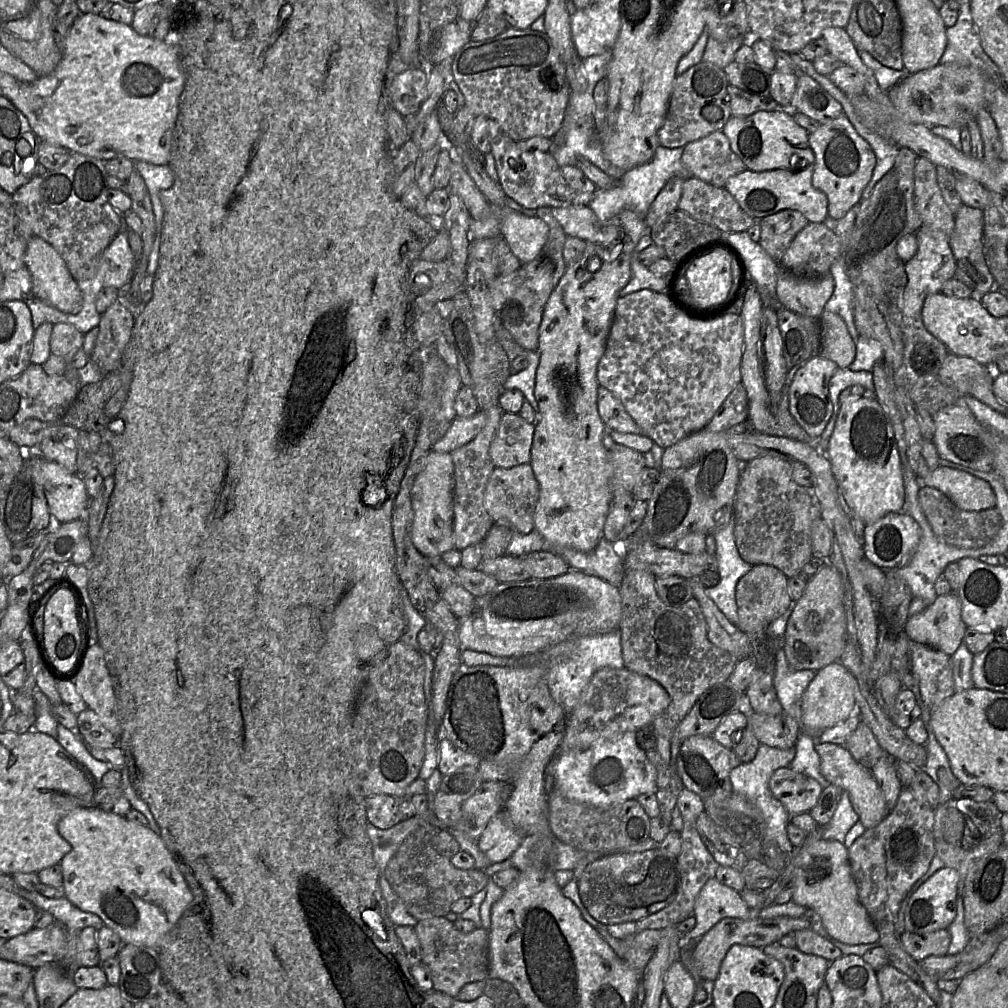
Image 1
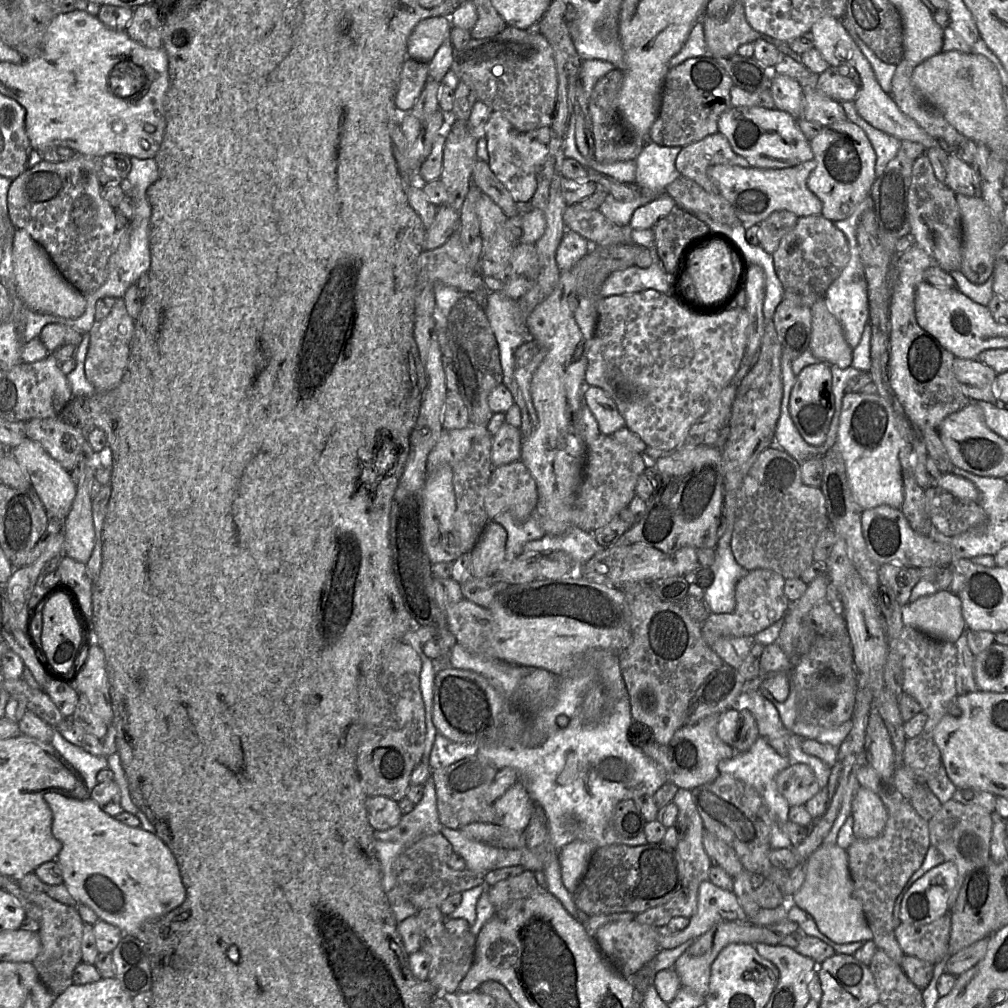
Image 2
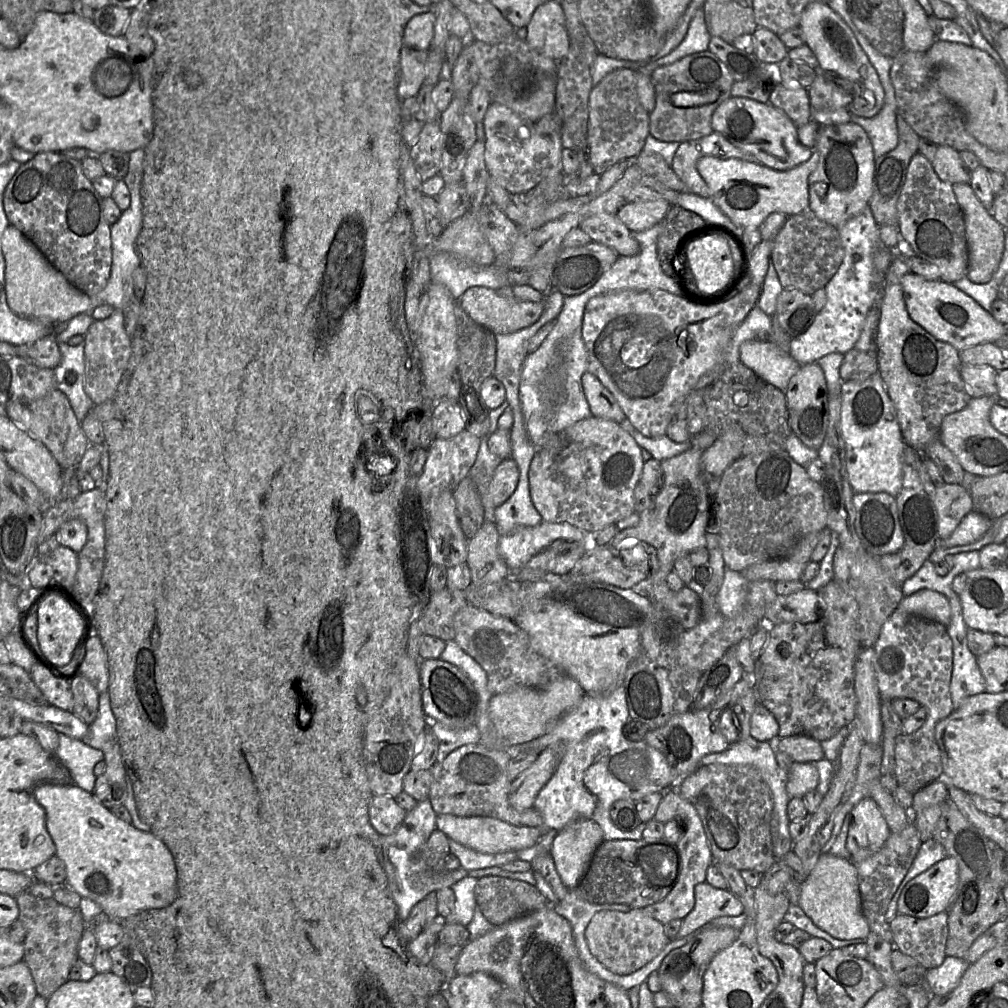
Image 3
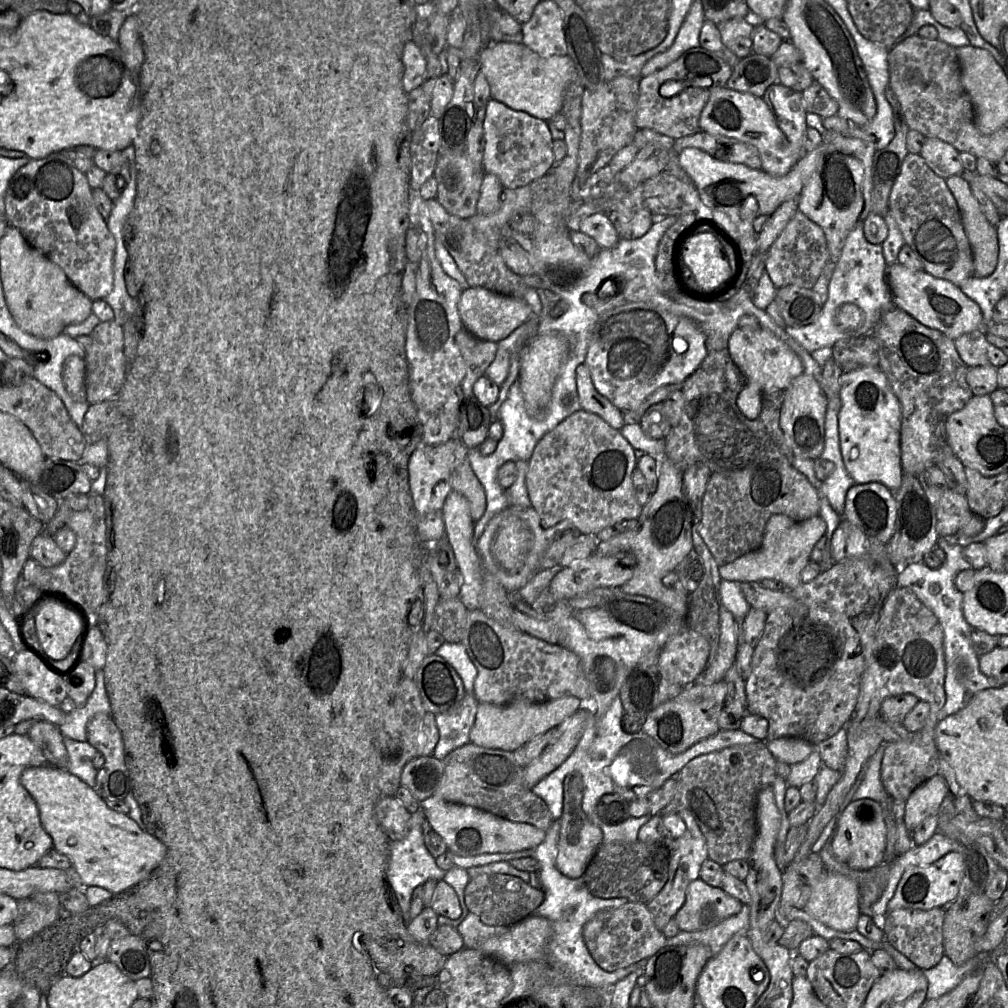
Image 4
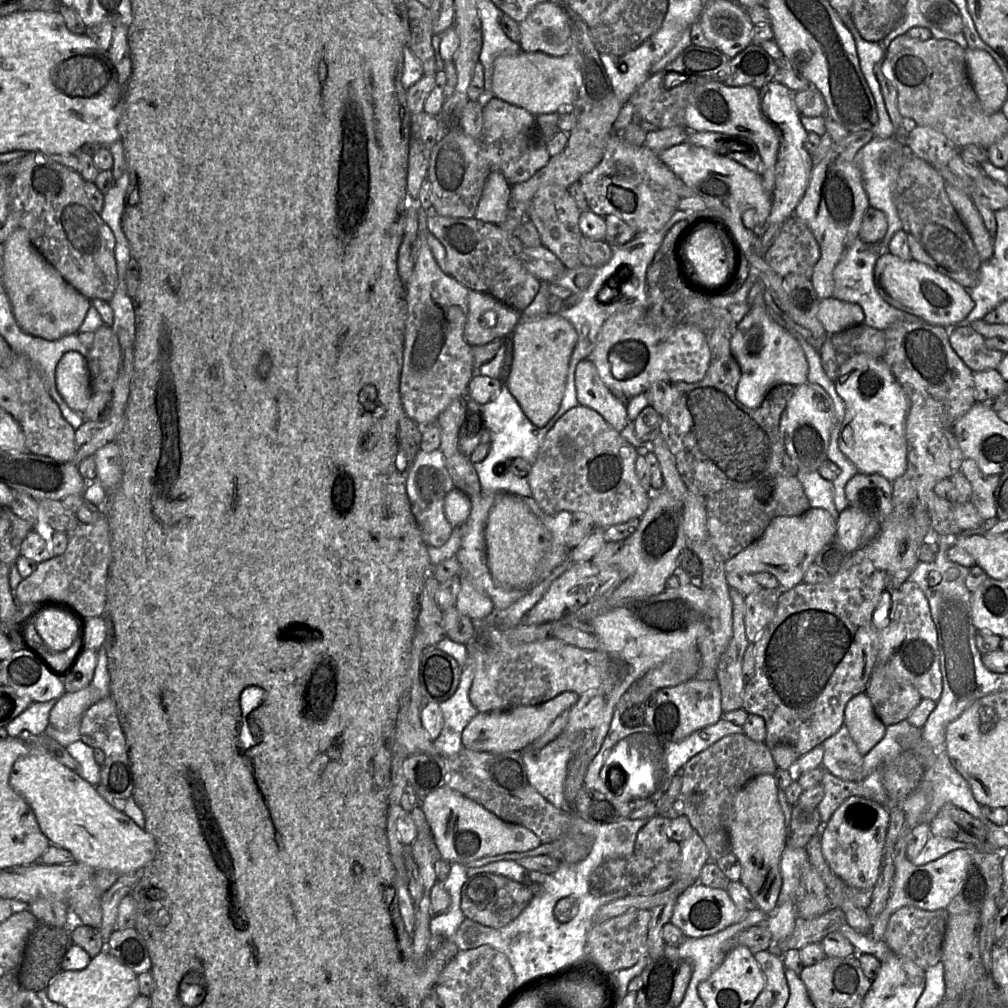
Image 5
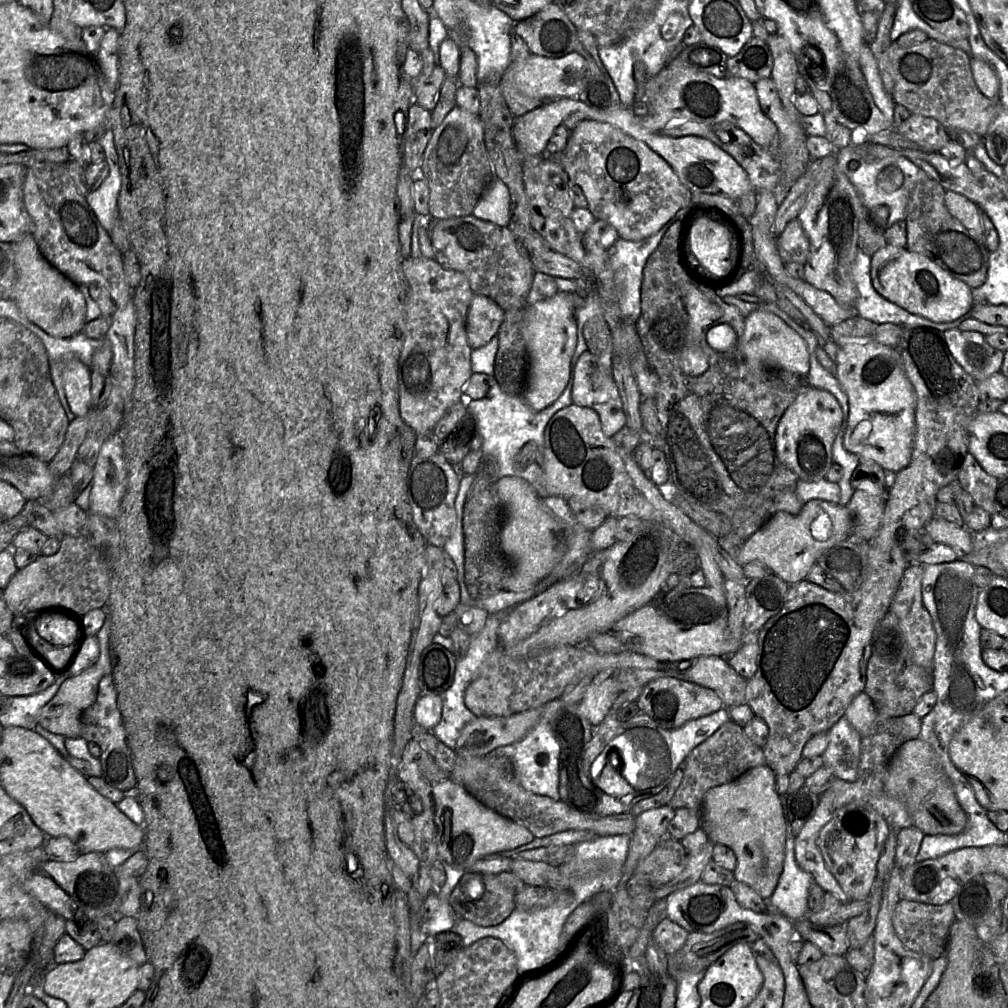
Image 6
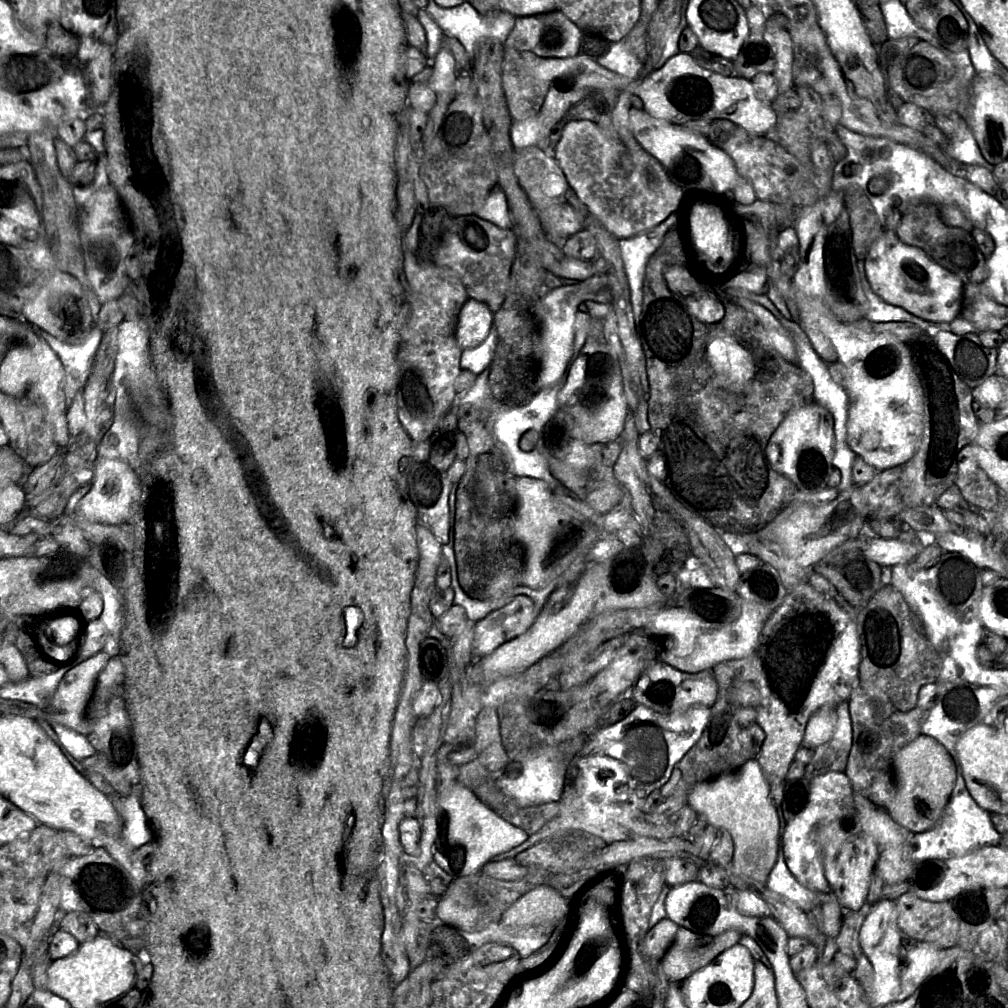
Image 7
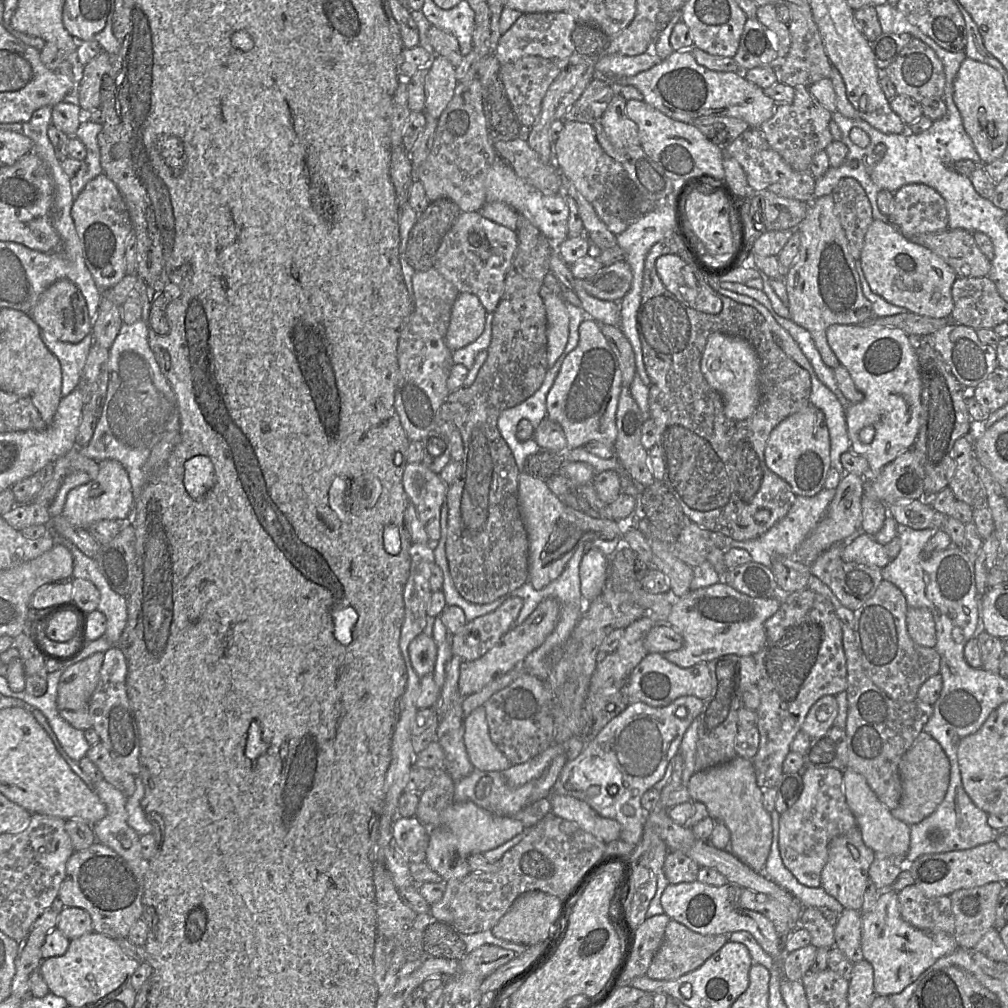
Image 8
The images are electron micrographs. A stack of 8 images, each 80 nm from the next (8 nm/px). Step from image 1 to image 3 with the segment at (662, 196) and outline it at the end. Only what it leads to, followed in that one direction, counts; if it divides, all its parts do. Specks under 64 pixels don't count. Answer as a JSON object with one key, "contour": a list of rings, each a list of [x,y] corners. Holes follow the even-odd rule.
{"contour":[[[666,200],[625,203],[616,215],[631,232],[641,232],[661,223],[670,208]]]}

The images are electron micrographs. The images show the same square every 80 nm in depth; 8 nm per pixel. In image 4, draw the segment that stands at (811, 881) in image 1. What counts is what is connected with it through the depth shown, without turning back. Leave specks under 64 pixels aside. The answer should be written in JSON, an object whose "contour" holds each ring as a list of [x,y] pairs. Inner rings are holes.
{"contour":[[[824,871],[821,879],[818,879],[815,885],[811,885],[811,895],[803,910],[813,918],[836,930],[856,930],[861,915],[858,884],[855,880],[843,874],[837,872],[826,873]]]}

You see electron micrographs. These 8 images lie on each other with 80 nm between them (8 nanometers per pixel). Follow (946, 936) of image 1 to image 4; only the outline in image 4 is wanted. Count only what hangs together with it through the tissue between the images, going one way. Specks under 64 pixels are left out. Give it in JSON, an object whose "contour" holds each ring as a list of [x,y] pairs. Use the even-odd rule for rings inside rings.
{"contour":[[[943,908],[931,910],[898,909],[888,912],[882,919],[885,940],[906,956],[917,968],[928,970],[936,966],[944,956],[943,925],[946,911]]]}

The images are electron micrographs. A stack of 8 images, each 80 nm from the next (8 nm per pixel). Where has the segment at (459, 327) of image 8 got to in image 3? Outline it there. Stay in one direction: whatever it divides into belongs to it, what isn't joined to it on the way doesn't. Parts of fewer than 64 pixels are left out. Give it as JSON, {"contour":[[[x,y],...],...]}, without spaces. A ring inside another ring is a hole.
{"contour":[[[482,286],[467,289],[457,303],[472,320],[494,335],[513,333],[532,325],[544,308],[544,302],[505,297]]]}

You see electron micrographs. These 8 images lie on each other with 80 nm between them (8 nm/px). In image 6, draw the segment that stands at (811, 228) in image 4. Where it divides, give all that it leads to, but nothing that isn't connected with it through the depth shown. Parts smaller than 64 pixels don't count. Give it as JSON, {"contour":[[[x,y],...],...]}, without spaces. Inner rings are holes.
{"contour":[[[798,219],[790,221],[777,239],[777,250],[786,263],[805,265],[810,253],[810,242]]]}

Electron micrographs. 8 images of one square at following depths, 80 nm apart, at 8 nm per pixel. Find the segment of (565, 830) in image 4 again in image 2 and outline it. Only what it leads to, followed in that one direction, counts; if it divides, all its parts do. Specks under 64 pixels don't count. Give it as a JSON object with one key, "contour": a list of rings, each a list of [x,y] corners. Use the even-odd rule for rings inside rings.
{"contour":[[[574,840],[559,851],[561,878],[569,892],[573,893],[579,886],[595,850],[596,846],[592,843]]]}

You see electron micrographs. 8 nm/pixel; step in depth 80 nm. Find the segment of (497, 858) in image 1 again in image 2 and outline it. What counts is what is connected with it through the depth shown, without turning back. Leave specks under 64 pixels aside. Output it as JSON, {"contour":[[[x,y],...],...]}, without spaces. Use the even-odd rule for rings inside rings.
{"contour":[[[517,781],[494,803],[494,810],[497,824],[507,830],[524,833],[535,811],[535,803],[526,786]]]}

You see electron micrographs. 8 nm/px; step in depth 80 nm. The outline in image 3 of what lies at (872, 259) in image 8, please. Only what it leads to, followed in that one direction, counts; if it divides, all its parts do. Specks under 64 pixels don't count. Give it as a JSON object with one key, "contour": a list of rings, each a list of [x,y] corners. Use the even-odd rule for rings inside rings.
{"contour":[[[914,273],[901,279],[904,301],[909,317],[934,338],[953,346],[957,351],[983,343],[994,343],[1006,335],[1005,326],[997,322],[992,314],[976,301],[941,280],[927,280]]]}

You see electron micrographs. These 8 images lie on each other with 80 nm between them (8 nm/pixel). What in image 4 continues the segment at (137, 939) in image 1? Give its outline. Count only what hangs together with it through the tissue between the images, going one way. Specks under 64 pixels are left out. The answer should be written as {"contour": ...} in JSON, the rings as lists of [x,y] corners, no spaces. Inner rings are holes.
{"contour":[[[29,767],[22,772],[20,781],[37,804],[42,827],[51,837],[53,848],[71,860],[83,887],[100,886],[113,894],[123,892],[146,880],[165,858],[166,846],[158,838],[141,830],[128,815],[111,810],[92,787],[66,769]]]}

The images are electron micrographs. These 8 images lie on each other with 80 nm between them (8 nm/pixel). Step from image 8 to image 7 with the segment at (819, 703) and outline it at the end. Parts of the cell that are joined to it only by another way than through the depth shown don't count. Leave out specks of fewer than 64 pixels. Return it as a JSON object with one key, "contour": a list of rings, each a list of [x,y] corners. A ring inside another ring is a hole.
{"contour":[[[822,706],[809,718],[803,735],[803,743],[816,748],[831,740],[836,724],[836,707]]]}

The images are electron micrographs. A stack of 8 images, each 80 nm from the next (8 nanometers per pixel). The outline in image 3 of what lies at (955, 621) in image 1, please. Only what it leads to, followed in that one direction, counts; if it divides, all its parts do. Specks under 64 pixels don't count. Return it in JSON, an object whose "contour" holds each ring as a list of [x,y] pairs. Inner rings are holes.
{"contour":[[[920,590],[904,597],[898,609],[910,615],[935,621],[947,626],[951,619],[951,608],[947,597],[933,590]]]}

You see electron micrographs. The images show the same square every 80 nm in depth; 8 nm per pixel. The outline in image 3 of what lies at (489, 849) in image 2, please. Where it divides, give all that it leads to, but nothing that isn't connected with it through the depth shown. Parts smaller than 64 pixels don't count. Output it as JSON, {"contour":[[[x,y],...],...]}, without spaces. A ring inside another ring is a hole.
{"contour":[[[449,839],[449,843],[450,853],[459,859],[461,867],[468,872],[476,869],[500,866],[519,860],[516,852],[487,854],[472,850],[452,839]]]}

